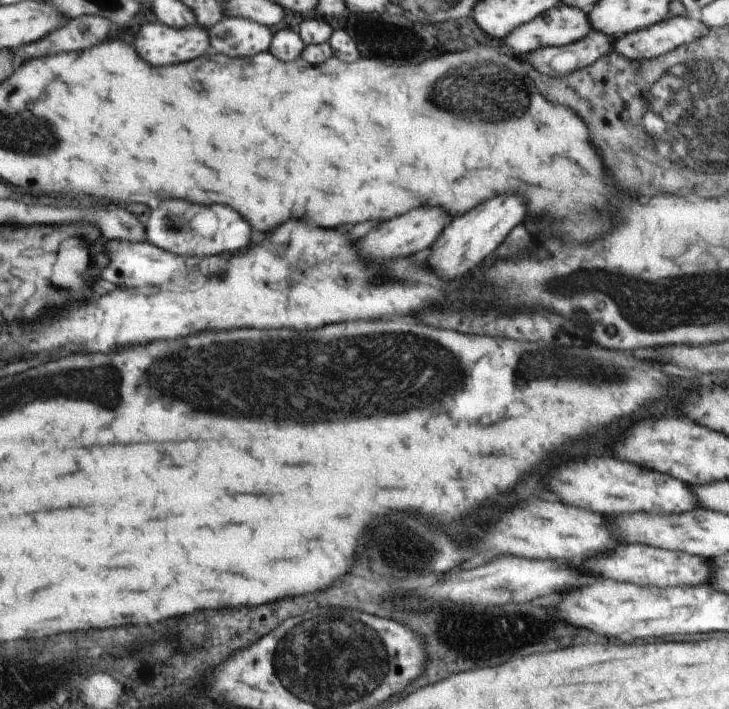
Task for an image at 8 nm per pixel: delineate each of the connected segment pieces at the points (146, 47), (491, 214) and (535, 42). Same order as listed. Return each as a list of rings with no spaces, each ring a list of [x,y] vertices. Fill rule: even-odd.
[[[157,21],[142,25],[133,43],[148,64],[166,66],[198,58],[210,39],[203,27],[175,29]]]
[[[502,194],[494,200],[482,202],[476,210],[470,210],[468,214],[454,218],[440,234],[438,246],[436,242],[430,246],[428,264],[430,268],[444,280],[456,280],[474,270],[484,262],[486,256],[490,256],[510,234],[514,226],[518,226],[526,216],[526,206],[520,196],[514,194]]]
[[[561,2],[558,6],[546,10],[544,14],[517,26],[516,29],[512,29],[511,33],[508,33],[504,39],[505,43],[510,46],[510,50],[513,50],[518,56],[544,47],[561,47],[576,42],[584,38],[590,32],[590,29],[592,28],[587,13],[582,9]]]

